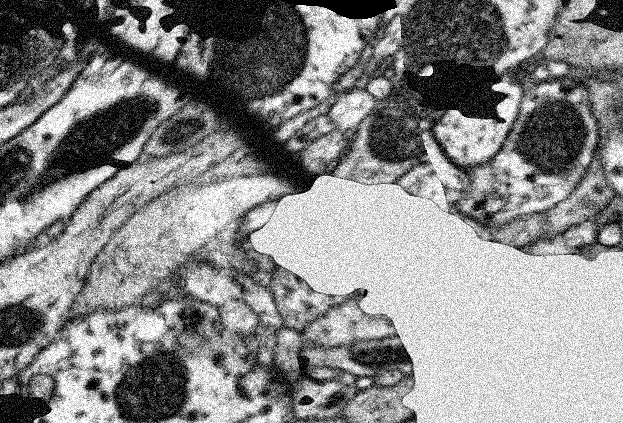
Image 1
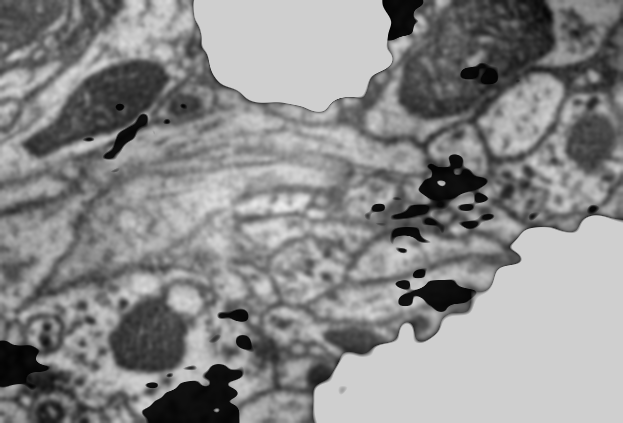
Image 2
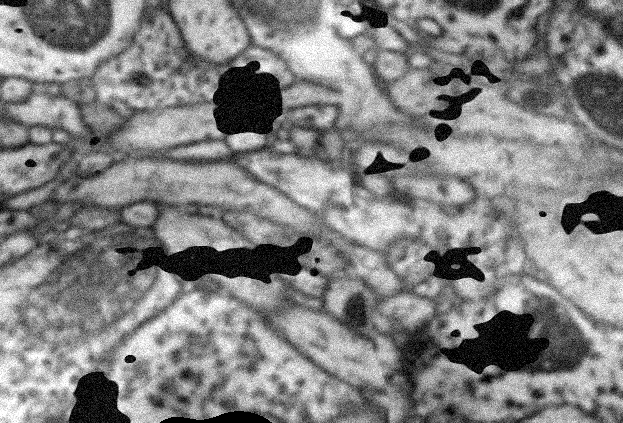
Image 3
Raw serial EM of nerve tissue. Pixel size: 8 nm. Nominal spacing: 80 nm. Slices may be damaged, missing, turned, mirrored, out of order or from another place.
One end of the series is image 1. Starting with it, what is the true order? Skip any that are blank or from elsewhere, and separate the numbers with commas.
1, 2, 3

